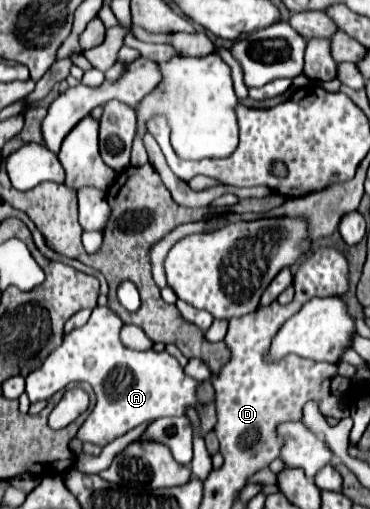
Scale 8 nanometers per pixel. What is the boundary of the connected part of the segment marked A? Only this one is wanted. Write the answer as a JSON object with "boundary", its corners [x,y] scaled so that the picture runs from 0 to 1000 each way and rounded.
{"boundary":[[[259,603],[238,627],[238,635],[216,646],[173,658],[173,670],[157,686],[146,686],[108,725],[86,729],[70,741],[70,772],[86,792],[124,788],[146,776],[146,756],[178,756],[189,749],[238,749],[259,772],[259,796],[222,831],[205,851],[205,862],[238,866],[254,874],[292,874],[314,859],[346,851],[389,827],[411,827],[427,819],[497,815],[508,796],[524,796],[541,811],[546,855],[578,843],[584,815],[578,792],[557,800],[535,800],[530,760],[535,749],[497,737],[486,713],[449,690],[422,694],[400,690],[357,690],[324,674],[324,650],[332,633],[303,607]]]}

